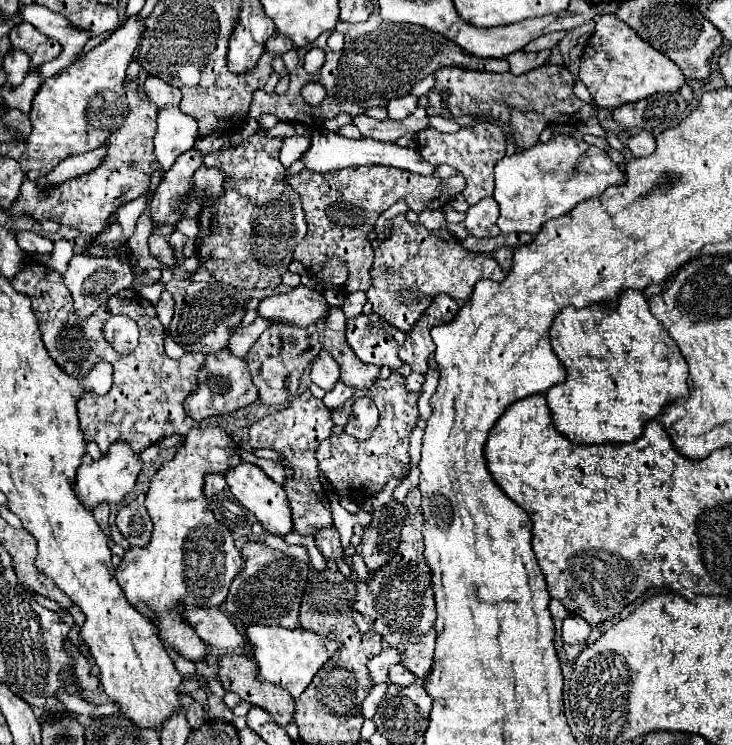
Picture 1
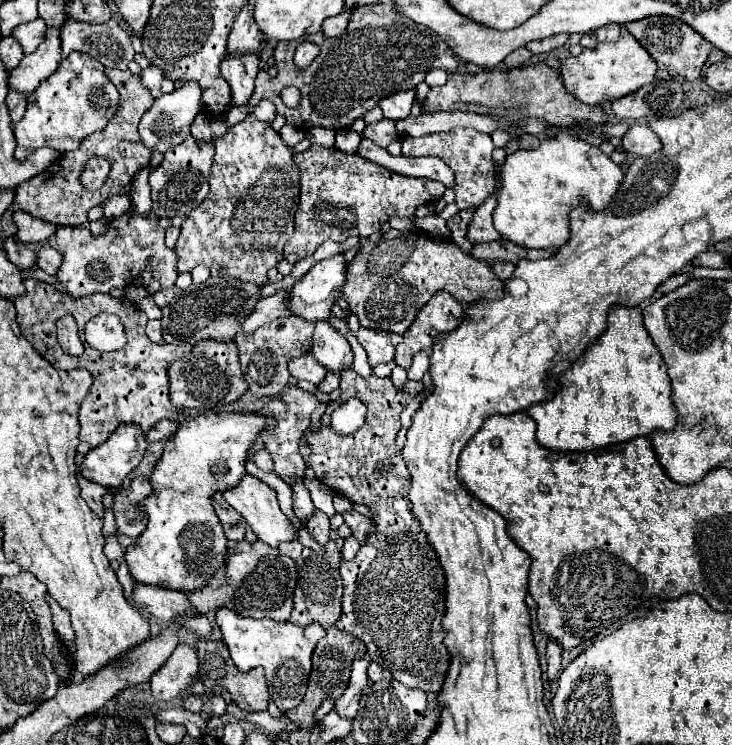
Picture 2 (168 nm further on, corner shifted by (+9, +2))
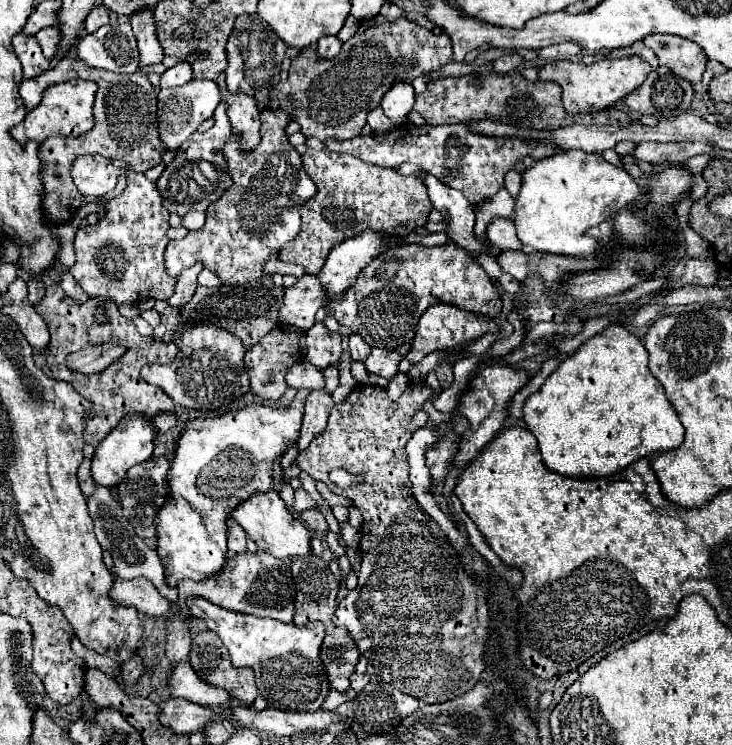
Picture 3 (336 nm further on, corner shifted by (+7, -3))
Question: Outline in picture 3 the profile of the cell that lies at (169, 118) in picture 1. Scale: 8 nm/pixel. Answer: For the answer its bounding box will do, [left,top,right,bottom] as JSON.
[158,80,222,150]

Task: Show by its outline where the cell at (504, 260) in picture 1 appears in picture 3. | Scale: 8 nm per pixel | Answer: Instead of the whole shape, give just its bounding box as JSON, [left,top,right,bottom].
[500,274,520,296]

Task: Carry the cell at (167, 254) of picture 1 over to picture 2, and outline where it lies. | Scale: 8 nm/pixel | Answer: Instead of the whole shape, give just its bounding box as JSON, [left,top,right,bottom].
[130,167,152,215]

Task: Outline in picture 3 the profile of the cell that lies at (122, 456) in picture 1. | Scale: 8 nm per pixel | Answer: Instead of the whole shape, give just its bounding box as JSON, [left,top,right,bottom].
[92,416,154,488]

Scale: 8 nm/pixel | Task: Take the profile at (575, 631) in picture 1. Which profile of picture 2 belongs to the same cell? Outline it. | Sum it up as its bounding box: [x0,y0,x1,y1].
[546,639,562,681]

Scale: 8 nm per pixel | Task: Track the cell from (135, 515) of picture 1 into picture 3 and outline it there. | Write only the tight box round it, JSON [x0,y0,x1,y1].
[118,456,170,538]

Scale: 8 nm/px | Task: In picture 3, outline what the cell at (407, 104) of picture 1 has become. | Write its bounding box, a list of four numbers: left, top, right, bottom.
[380,84,414,126]

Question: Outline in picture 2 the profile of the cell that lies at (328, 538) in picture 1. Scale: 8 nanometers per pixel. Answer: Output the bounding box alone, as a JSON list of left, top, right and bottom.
[306,511,330,545]

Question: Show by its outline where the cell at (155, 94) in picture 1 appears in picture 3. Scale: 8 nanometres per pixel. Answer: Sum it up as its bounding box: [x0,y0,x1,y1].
[158,62,192,88]

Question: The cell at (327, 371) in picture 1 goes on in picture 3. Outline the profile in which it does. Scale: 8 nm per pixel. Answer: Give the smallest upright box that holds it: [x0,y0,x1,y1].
[286,362,324,390]

